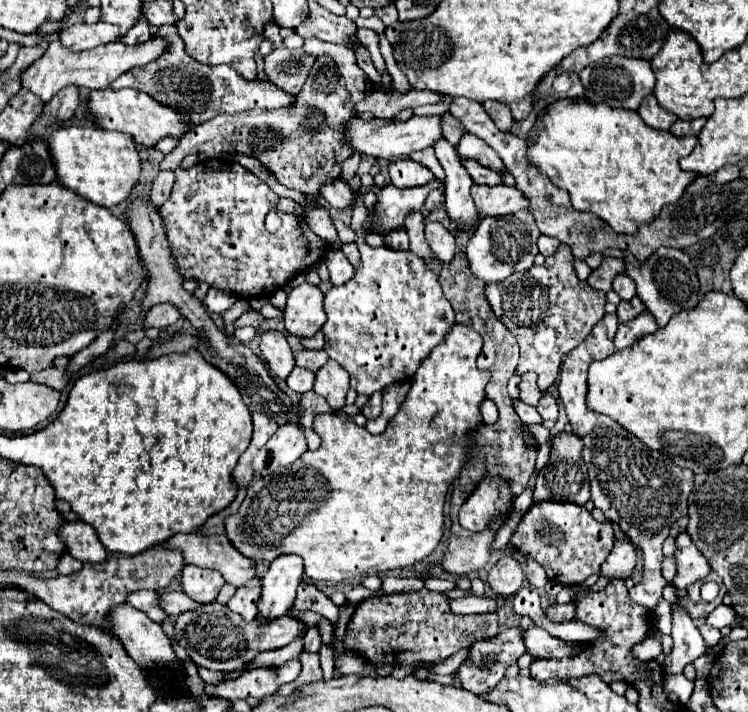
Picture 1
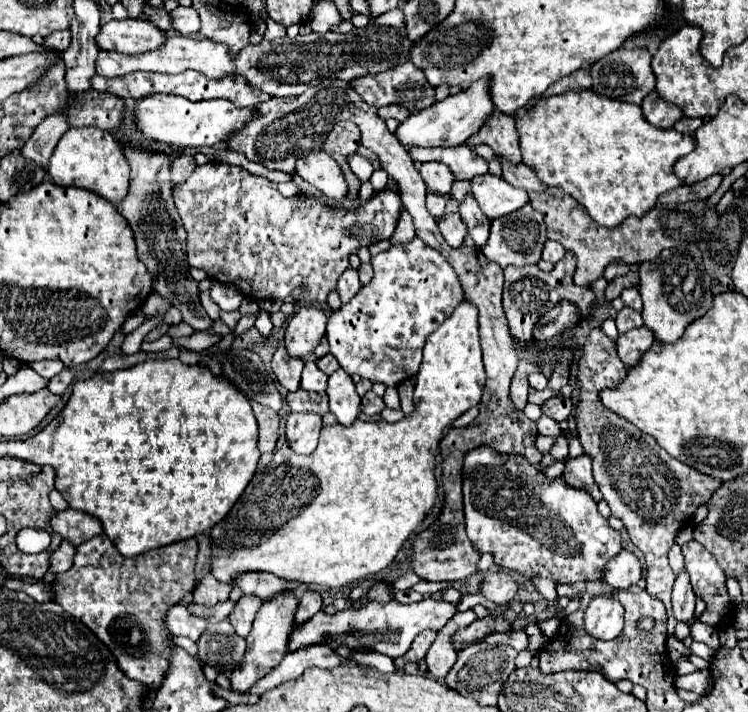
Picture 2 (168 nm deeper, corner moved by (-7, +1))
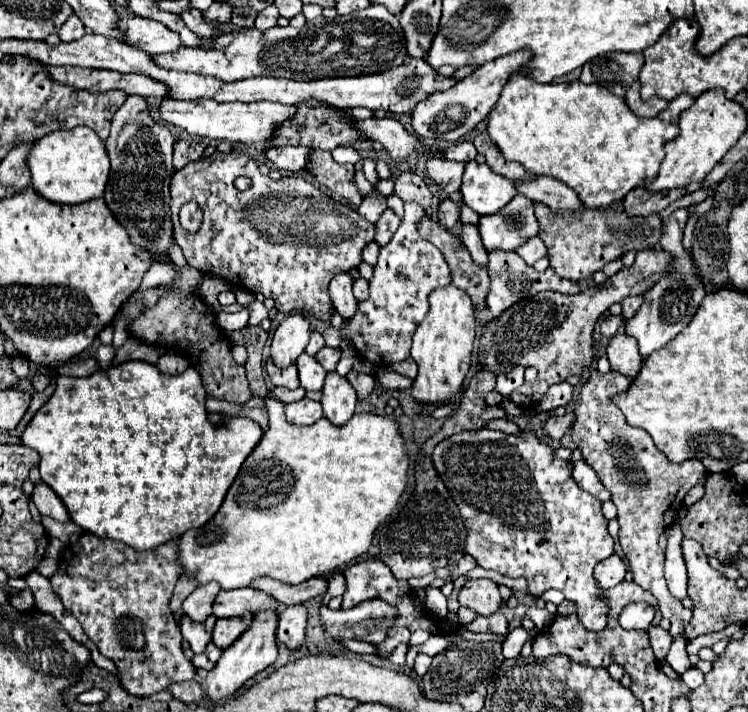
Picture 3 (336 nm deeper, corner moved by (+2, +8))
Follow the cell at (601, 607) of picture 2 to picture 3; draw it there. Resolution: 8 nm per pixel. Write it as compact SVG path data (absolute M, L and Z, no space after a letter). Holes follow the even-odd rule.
M489 428L459 432L445 438L433 450L433 462L459 506L467 528L465 552L471 554L481 568L495 570L509 578L525 578L533 598L549 588L561 590L565 598L575 604L577 618L587 630L597 632L607 626L609 604L593 578L593 568L613 554L613 538L607 532L607 518L601 512L601 502L573 482L571 462L555 458L553 450L529 430L511 436Z

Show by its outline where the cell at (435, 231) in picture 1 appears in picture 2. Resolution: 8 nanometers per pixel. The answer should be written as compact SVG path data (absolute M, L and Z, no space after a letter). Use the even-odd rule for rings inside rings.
M448 213L448 215L440 217L438 227L440 227L440 233L444 235L444 239L448 241L450 247L462 245L464 237L466 237L466 223L462 221L460 213Z

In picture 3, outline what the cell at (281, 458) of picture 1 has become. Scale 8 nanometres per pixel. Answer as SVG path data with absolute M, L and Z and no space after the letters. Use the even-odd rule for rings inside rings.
M303 398L299 402L291 402L285 406L285 414L287 414L287 420L291 424L297 424L297 426L309 426L313 424L315 420L319 420L323 416L323 408L319 402L311 400L311 398Z

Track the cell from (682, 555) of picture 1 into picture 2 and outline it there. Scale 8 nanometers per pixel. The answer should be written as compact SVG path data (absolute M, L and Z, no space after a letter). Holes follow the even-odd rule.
M694 539L682 547L682 553L694 593L706 603L706 611L700 615L700 621L718 627L730 617L730 597L726 593L724 573L714 561L714 555Z

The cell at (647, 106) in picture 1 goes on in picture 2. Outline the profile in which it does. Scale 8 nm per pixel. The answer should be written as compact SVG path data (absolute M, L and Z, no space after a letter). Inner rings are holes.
M652 91L644 97L642 113L644 113L648 123L652 123L656 127L662 127L662 129L674 127L674 123L682 117L682 111L676 105L670 105L670 103L662 101L656 91Z

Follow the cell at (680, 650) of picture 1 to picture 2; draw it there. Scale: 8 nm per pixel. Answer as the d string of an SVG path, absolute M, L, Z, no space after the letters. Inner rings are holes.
M686 571L678 573L676 583L674 583L674 591L672 591L672 609L674 609L674 617L678 621L688 621L688 611L694 611L694 603L696 603L696 595L692 591L690 585L690 577Z

